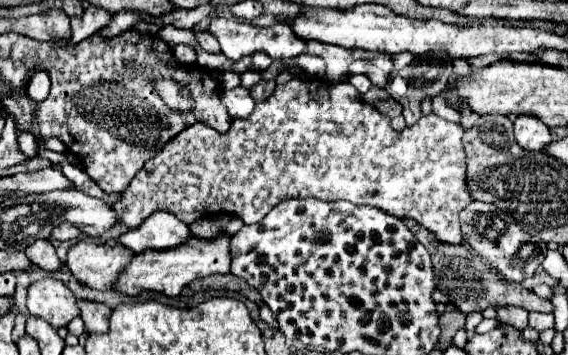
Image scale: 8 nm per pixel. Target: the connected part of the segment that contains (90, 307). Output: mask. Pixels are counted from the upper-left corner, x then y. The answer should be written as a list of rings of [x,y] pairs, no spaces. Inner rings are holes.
[[[77,300],[77,306],[81,310],[81,318],[83,318],[83,322],[85,322],[89,332],[107,334],[109,316],[111,316],[111,308],[109,306],[97,304],[97,302],[89,302],[89,300]]]

